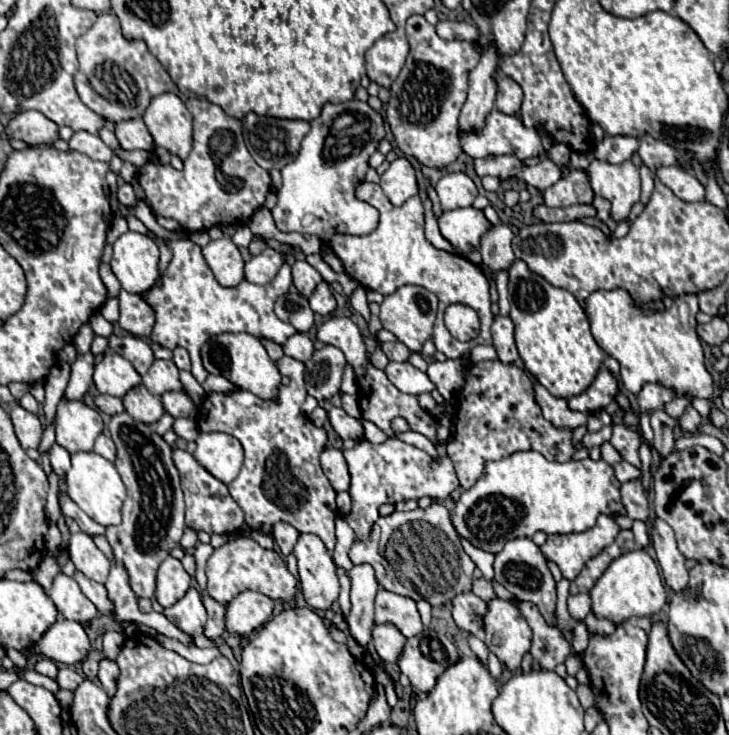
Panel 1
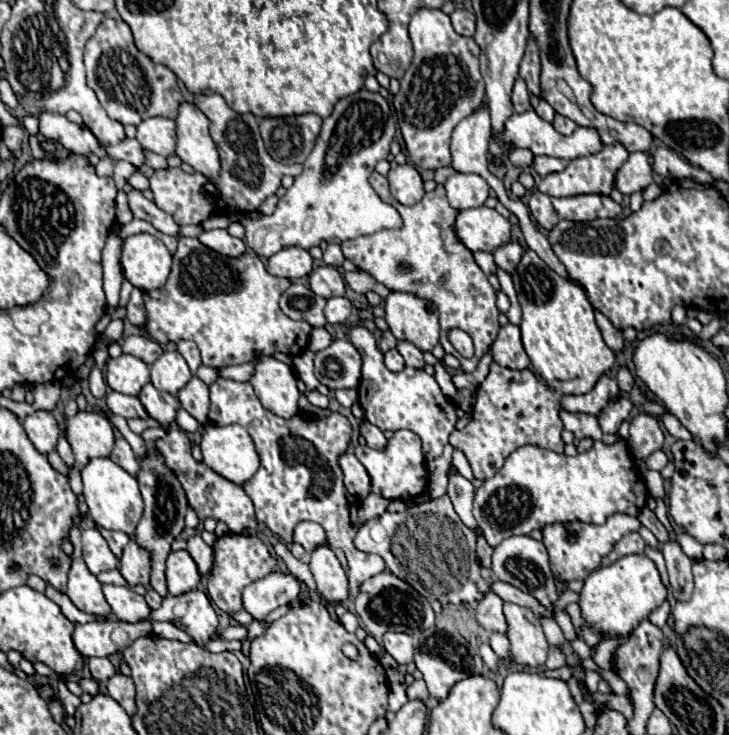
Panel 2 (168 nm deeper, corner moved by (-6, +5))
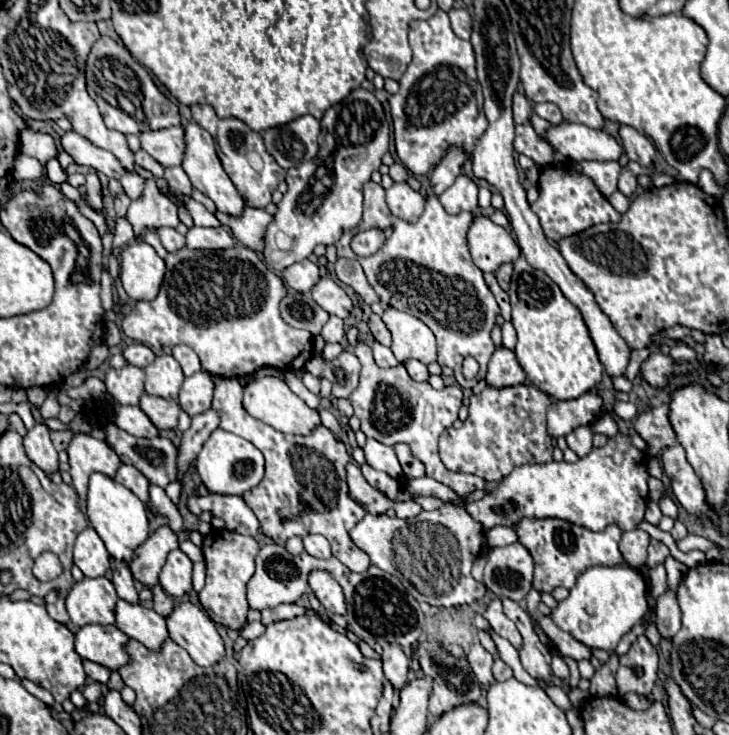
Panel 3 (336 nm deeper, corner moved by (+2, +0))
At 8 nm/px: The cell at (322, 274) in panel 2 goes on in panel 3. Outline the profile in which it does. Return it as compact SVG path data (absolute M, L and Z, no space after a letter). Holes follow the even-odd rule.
M322 277L310 291L310 297L330 315L338 315L338 317L346 317L352 309L352 301L350 297L344 293L344 289L334 283L328 277Z

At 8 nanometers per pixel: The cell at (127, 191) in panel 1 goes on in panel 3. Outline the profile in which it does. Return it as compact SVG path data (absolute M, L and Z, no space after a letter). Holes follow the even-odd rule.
M158 227L154 229L162 241L162 245L166 247L166 251L178 251L180 247L184 247L184 235L180 235L176 229L170 227Z

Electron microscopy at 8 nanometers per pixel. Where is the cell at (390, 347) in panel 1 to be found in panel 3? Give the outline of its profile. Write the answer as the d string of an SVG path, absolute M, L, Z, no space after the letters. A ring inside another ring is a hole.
M406 359L404 361L404 367L406 367L406 371L408 371L408 375L414 379L414 381L428 381L428 369L426 369L426 365L424 363L420 363L420 361L416 361L416 359Z

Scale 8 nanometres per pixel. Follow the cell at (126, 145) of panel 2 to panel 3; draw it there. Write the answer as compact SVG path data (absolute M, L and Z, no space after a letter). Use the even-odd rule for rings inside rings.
M136 151L136 155L134 155L134 161L136 161L136 165L140 165L140 167L144 167L144 169L148 169L150 173L154 173L154 177L162 177L164 175L164 167L160 167L160 163L156 163L146 151Z

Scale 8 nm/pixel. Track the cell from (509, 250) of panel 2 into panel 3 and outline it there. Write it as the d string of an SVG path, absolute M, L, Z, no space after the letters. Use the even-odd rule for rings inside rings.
M502 263L496 271L496 279L500 283L500 287L504 291L508 291L508 283L510 283L510 275L512 275L512 263Z

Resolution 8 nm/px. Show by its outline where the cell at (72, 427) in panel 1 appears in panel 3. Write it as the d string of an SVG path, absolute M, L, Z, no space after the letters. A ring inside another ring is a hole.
M74 433L66 453L70 457L72 485L78 491L82 501L86 499L90 473L100 471L108 477L114 477L116 467L120 465L120 459L118 459L116 451L106 441L94 439L88 433Z

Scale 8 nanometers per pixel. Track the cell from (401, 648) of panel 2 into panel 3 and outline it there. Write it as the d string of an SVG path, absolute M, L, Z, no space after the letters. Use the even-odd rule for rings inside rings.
M396 645L384 647L382 663L384 663L386 679L394 685L394 689L402 689L404 683L406 683L408 667L410 667L410 659L404 655L404 651L400 647L396 647Z

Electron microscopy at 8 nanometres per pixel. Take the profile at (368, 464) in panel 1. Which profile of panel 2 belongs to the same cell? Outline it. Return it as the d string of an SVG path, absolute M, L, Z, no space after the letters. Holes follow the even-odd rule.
M398 430L388 440L386 450L374 450L368 446L356 448L356 458L364 464L372 478L372 492L382 498L398 498L412 502L428 488L428 472L424 470L424 456L422 456L422 444L420 438L410 430Z

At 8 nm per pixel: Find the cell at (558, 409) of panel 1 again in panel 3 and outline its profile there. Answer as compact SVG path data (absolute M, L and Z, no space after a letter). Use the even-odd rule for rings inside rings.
M582 425L578 429L574 429L568 437L566 437L566 443L568 447L576 453L576 455L588 455L588 451L592 449L592 431L588 425Z

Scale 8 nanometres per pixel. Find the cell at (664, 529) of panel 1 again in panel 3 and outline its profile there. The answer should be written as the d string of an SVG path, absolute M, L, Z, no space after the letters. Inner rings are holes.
M666 589L664 595L658 597L656 603L656 625L662 637L672 637L678 629L680 629L680 605L678 605L678 597L676 591Z

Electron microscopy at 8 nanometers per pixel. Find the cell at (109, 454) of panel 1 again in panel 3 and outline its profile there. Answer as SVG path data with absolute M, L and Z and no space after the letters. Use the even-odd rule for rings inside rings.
M122 463L120 469L114 475L114 481L116 483L122 483L124 487L128 487L140 501L146 503L150 499L148 497L148 479L136 467Z

